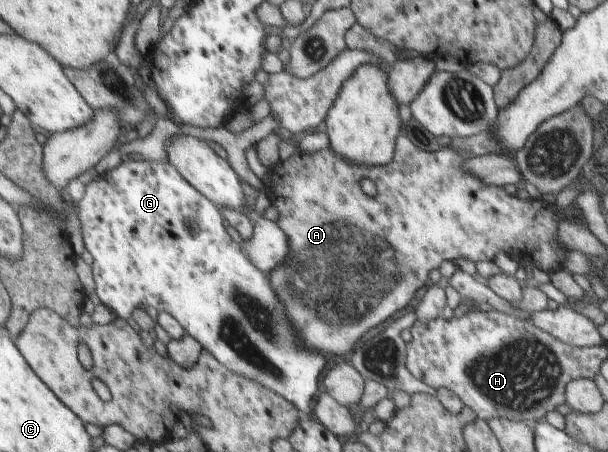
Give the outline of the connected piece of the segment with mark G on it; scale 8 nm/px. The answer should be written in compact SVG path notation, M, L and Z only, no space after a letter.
M131 159L121 163L108 172L100 175L92 183L85 185L85 197L80 199L78 206L78 221L80 224L82 241L84 249L92 256L93 262L90 265L92 278L94 281L94 293L99 300L118 318L129 319L133 317L134 312L140 307L153 307L158 312L167 313L182 329L184 334L192 337L201 347L201 349L209 355L213 355L214 359L219 359L219 363L223 363L223 367L227 367L229 371L235 371L235 375L243 375L245 379L257 381L260 386L267 391L275 392L279 397L291 403L297 411L303 415L312 416L313 395L317 391L317 379L319 373L325 365L327 355L321 355L317 351L307 351L303 349L303 345L299 345L299 337L295 341L293 337L293 325L285 315L285 297L279 296L279 293L271 287L267 274L259 273L259 269L251 263L249 259L245 261L245 253L241 253L241 247L237 243L233 243L223 227L221 215L215 209L215 205L207 200L201 192L195 191L187 181L178 173L178 169L170 165L167 161L159 163L159 161L137 161Z

